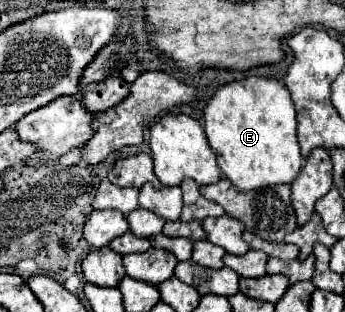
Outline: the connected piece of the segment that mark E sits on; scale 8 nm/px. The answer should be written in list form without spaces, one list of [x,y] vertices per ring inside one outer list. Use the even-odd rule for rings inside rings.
[[[249,76],[221,86],[203,112],[205,134],[217,156],[217,166],[237,190],[291,184],[301,172],[301,152],[295,138],[295,108],[283,82]]]

